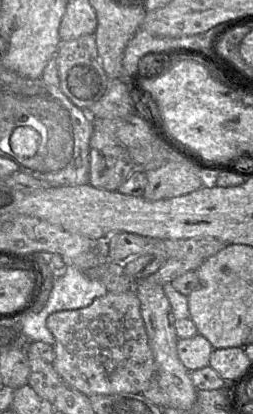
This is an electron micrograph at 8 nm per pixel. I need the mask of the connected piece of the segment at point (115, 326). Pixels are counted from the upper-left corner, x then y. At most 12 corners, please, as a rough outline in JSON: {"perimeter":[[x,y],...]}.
{"perimeter":[[135,289],[55,312],[54,370],[142,394],[155,360]]}

